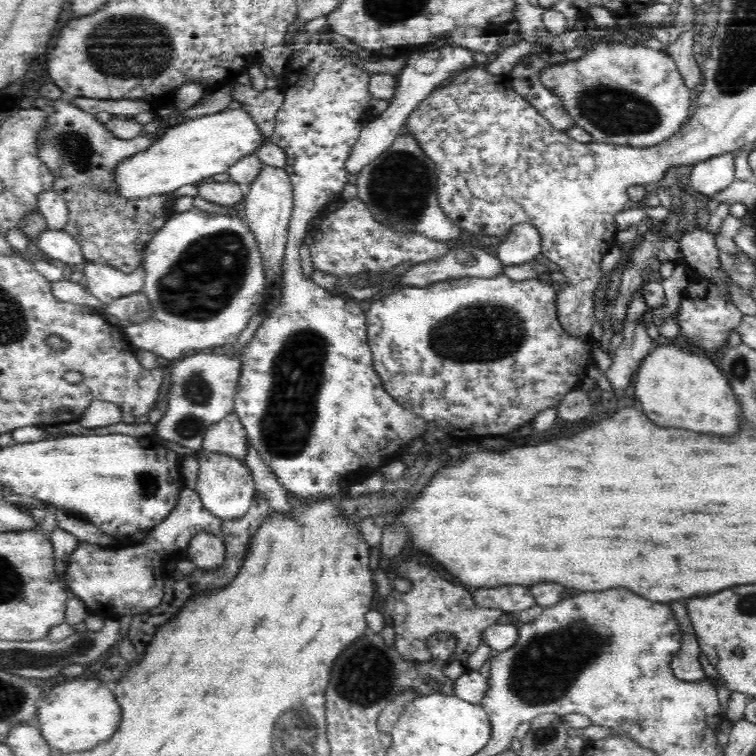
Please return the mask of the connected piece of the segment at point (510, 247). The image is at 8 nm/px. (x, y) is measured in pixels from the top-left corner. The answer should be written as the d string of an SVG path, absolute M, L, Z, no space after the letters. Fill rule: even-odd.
M520 223L512 226L506 239L500 243L497 257L502 266L522 264L540 253L541 238L533 224Z

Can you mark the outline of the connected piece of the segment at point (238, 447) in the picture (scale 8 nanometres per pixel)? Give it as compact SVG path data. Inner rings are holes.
M235 410L213 424L204 434L202 443L202 449L208 452L234 456L241 461L249 446L246 429Z

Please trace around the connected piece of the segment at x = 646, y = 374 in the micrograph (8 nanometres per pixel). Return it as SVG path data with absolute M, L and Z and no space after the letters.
M670 340L668 345L660 345L654 346L653 350L648 353L648 356L642 361L640 364L640 368L638 368L638 372L635 378L635 398L637 404L642 406L642 410L644 410L644 414L654 422L654 424L660 424L660 428L685 428L689 431L694 432L704 432L704 434L716 434L716 436L736 436L740 430L740 414L741 407L738 405L738 399L735 397L734 391L728 382L725 374L719 369L719 365L715 362L715 358L704 353L695 352L689 349L688 347L684 347L684 345L680 345L680 342Z

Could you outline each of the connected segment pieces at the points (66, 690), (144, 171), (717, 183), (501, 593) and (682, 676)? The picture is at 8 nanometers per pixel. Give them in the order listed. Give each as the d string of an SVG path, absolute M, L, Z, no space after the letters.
M98 679L74 680L48 687L40 699L36 724L50 747L62 753L91 750L102 740L108 740L120 726L122 711L111 685Z
M224 109L215 114L176 122L150 148L122 160L113 172L117 193L126 200L172 193L184 184L197 184L227 170L243 156L255 153L268 139L243 110Z
M724 153L711 159L694 163L689 175L689 192L705 198L732 184L736 153Z
M500 586L500 588L477 588L472 594L476 606L502 610L504 614L520 613L536 606L533 594L524 586Z
M670 602L672 610L680 622L682 629L682 646L680 650L673 656L670 663L673 675L681 681L694 682L702 680L706 677L700 665L701 648L699 647L694 628L688 620L688 612L686 606L682 606L680 602Z

